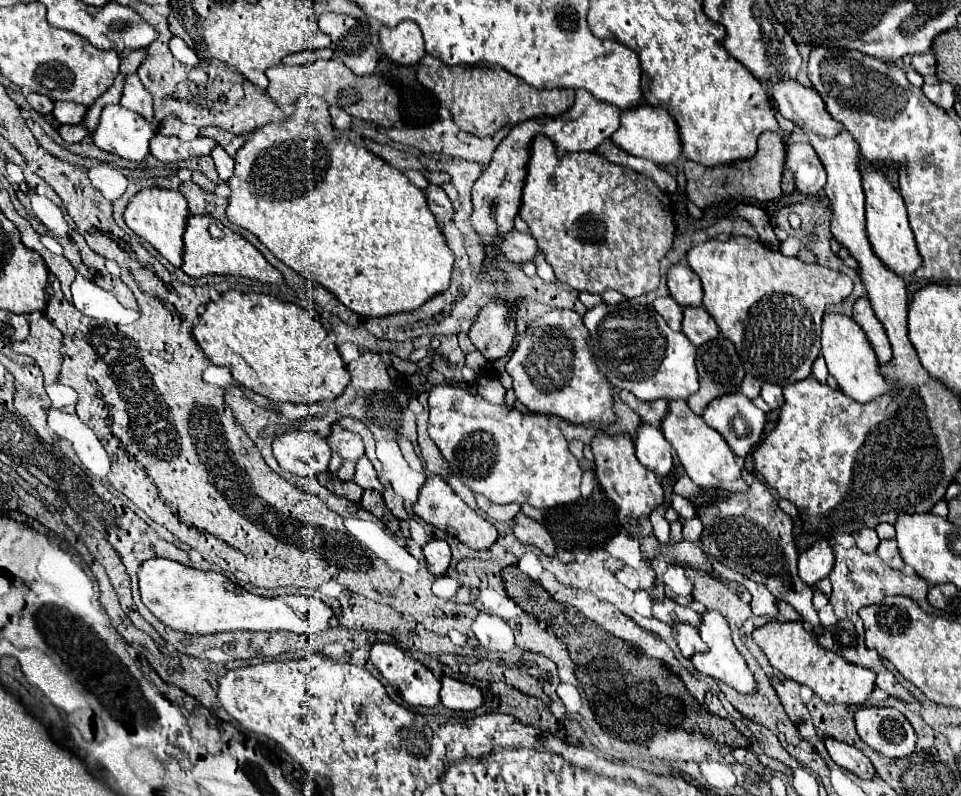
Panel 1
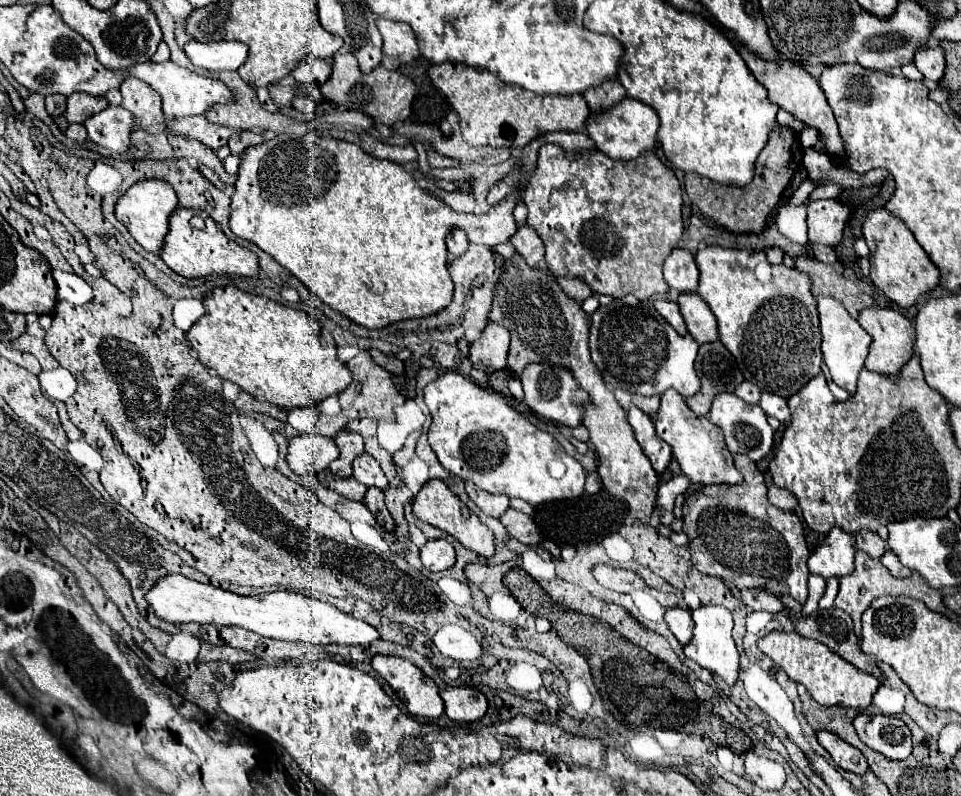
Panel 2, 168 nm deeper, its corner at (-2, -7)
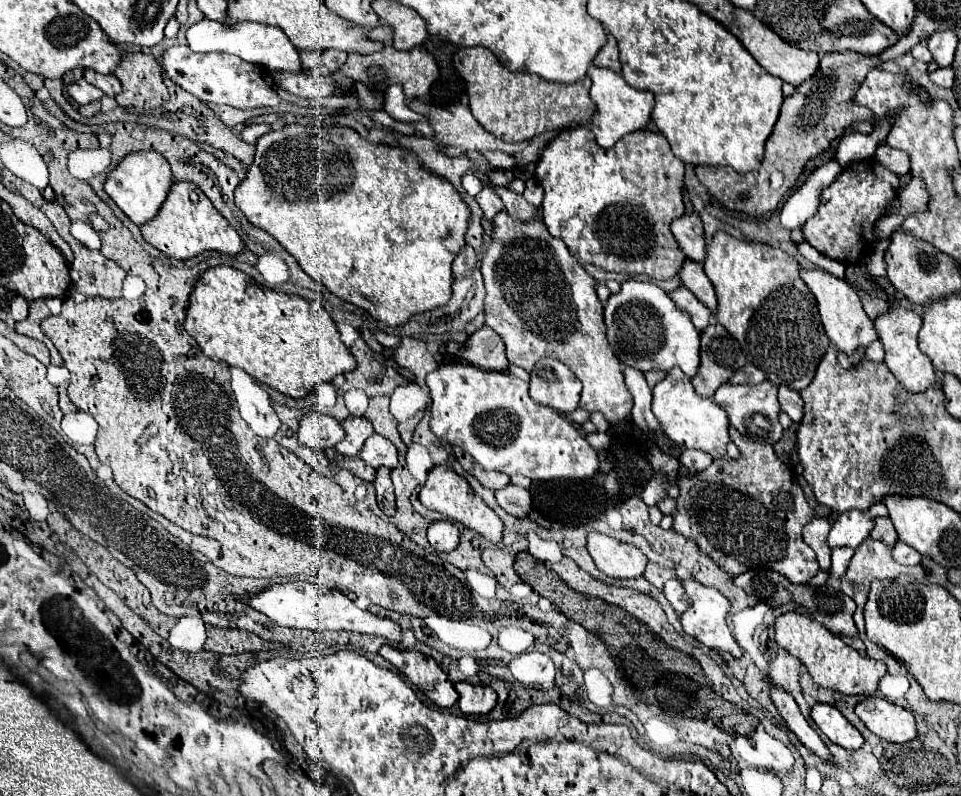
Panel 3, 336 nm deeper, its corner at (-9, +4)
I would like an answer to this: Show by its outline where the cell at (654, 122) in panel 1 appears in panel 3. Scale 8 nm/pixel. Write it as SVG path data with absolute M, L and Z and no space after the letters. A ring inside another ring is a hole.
M589 66L587 76L591 78L591 92L589 94L597 106L597 114L593 116L589 128L603 148L611 148L625 134L647 126L649 114L653 110L653 94L649 94L647 90L631 88L619 74L615 74L613 70L607 70L607 68Z

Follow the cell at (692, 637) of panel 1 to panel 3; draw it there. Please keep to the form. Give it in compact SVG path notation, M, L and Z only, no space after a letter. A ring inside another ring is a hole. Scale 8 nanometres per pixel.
M671 578L671 580L665 582L663 594L665 594L665 598L671 602L671 606L675 608L677 614L681 614L681 612L685 612L685 610L689 608L689 598L685 598L683 584L681 584L677 578Z

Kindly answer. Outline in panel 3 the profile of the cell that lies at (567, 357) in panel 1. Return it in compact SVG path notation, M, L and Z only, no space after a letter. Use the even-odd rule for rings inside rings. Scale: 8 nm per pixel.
M541 358L531 372L531 398L557 412L569 414L579 406L581 380L559 360Z

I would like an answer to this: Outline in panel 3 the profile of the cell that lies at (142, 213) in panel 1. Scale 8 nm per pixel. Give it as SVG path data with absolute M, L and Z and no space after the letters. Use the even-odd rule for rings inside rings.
M139 150L139 152L127 154L107 174L103 188L111 196L111 200L125 212L125 216L133 224L139 226L141 222L147 222L149 218L153 218L153 214L157 214L171 184L173 184L173 176L171 176L171 170L169 170L169 164L165 162L165 158L153 150Z

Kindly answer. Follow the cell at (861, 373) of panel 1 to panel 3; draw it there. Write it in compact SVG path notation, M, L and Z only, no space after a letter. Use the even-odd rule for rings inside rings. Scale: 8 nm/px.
M801 270L801 280L809 286L809 290L813 292L813 296L817 298L817 306L819 306L819 316L821 322L825 326L825 332L829 336L829 340L845 354L853 354L857 346L869 346L871 342L875 342L879 336L875 332L875 326L871 322L871 318L865 314L861 300L855 292L855 288L845 282L843 278L837 278L825 270Z

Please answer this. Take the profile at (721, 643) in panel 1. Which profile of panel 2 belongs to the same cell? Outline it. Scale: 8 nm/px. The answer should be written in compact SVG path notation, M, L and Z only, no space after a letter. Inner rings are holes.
M702 605L696 611L690 611L694 619L694 637L690 645L684 647L684 655L698 663L700 667L708 669L712 675L720 675L728 685L734 685L740 675L740 655L736 651L734 639L732 639L732 615L724 607L714 605Z

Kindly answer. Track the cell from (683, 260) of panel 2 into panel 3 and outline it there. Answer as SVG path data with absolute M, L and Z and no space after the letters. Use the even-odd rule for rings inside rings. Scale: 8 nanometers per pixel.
M697 212L685 214L681 218L675 218L671 222L671 230L685 252L687 258L695 262L703 262L705 258L705 236L703 236L703 224Z

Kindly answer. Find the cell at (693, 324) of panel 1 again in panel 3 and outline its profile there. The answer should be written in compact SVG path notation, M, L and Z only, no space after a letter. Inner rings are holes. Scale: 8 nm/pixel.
M685 260L681 270L679 270L679 278L681 282L703 302L711 308L711 312L715 312L717 308L717 298L715 298L715 290L713 290L713 284L709 282L709 278L705 276L703 272L703 266L699 262L693 262L693 260Z

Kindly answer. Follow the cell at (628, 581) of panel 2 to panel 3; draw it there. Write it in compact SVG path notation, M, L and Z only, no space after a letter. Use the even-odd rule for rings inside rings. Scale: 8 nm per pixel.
M591 532L587 536L587 550L595 566L611 578L643 576L647 566L647 558L639 548L601 532Z

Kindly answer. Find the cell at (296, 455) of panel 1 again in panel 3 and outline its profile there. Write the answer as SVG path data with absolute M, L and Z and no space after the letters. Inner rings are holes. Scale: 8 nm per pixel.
M311 412L311 414L303 416L299 422L301 442L315 450L325 450L325 448L335 446L341 438L345 438L343 434L345 432L343 432L341 424L329 414Z

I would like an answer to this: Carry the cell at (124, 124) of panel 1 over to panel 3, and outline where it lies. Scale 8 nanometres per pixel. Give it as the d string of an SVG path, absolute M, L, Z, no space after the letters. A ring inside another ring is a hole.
M81 78L81 80L75 82L75 84L67 84L65 88L67 88L69 96L71 96L77 104L89 104L89 102L93 102L93 100L101 100L101 98L103 98L101 90L97 90L95 86L91 86L85 78Z

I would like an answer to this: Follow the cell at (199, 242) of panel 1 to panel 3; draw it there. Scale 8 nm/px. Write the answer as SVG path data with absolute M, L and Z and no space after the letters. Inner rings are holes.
M173 182L169 188L169 194L165 202L161 204L159 212L145 224L139 226L145 242L149 242L153 248L165 252L171 258L193 258L201 254L203 250L217 250L223 254L237 254L241 252L243 240L239 234L235 234L235 228L229 226L229 222L223 218L223 214L209 202L209 198L191 182ZM195 192L199 196L199 202L191 202L189 194Z

